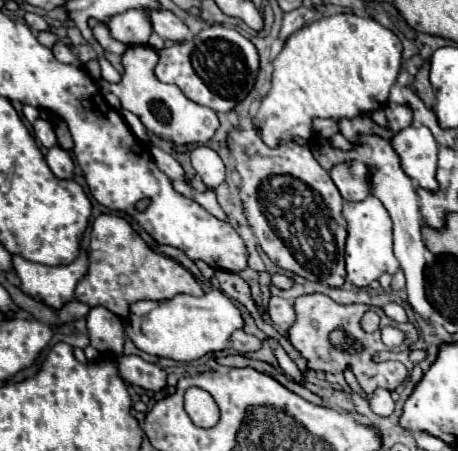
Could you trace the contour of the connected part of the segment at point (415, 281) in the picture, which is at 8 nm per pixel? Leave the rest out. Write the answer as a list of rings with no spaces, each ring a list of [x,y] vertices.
[[[358,135],[358,141],[352,143],[350,151],[342,151],[334,145],[330,145],[326,139],[318,141],[318,145],[312,149],[312,155],[316,157],[316,161],[330,171],[332,167],[336,167],[338,163],[350,163],[350,161],[362,161],[364,165],[368,165],[370,175],[370,189],[372,193],[382,201],[382,205],[386,207],[386,211],[390,213],[392,221],[394,221],[394,255],[400,261],[400,267],[406,275],[406,289],[408,289],[408,303],[414,307],[414,311],[424,319],[430,321],[430,315],[434,313],[430,301],[426,299],[426,291],[424,291],[424,267],[426,267],[426,259],[424,259],[424,235],[422,235],[422,217],[418,211],[418,195],[416,195],[416,187],[414,181],[404,173],[402,165],[400,165],[400,157],[394,151],[390,139],[384,139],[380,135]]]

